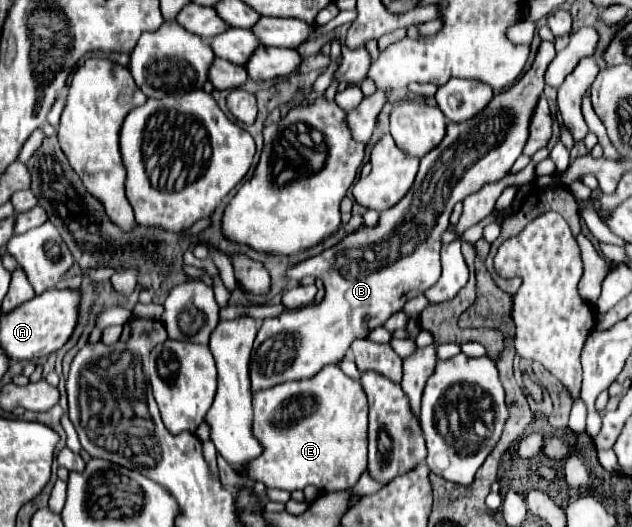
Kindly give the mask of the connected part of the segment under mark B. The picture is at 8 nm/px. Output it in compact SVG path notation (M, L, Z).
M541 41L531 69L511 89L505 89L499 95L495 95L491 103L473 119L465 123L449 123L443 141L421 159L419 173L407 197L403 197L403 201L399 201L395 207L383 211L379 217L379 225L375 225L375 229L359 229L347 235L335 247L323 251L321 255L311 257L287 270L290 281L299 282L308 276L321 279L325 283L325 297L321 303L313 303L295 311L283 311L281 315L265 319L261 323L261 329L253 345L253 363L251 363L253 391L267 389L285 381L311 379L323 367L341 363L341 359L345 357L347 349L355 339L367 339L369 331L381 327L393 313L401 311L409 299L423 295L427 289L431 289L431 285L435 285L435 281L439 281L441 235L443 231L449 229L449 217L455 203L463 201L471 193L477 193L485 183L495 183L505 175L509 175L513 163L521 157L523 147L527 143L529 119L545 87L543 77L553 57L555 57L555 45L551 41Z

